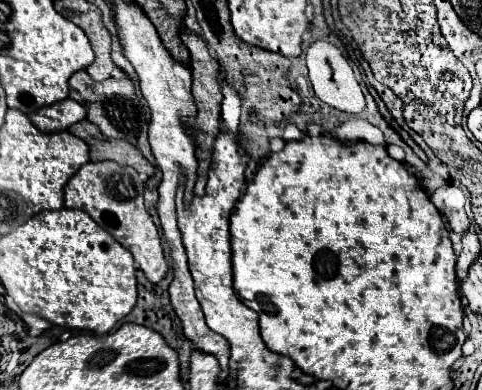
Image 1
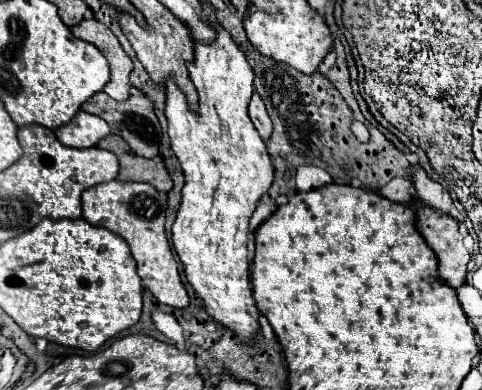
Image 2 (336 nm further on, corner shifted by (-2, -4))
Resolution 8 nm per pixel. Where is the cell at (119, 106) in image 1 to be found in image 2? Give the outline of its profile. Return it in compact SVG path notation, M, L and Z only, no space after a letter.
M101 90L101 92L93 94L81 108L83 108L85 112L89 112L89 114L101 116L101 118L109 124L111 132L117 134L117 136L121 136L121 138L129 144L129 148L131 148L135 154L145 156L145 158L157 156L157 152L159 152L159 142L161 142L161 126L159 126L159 120L157 120L157 116L155 116L155 112L153 112L153 104L151 104L151 100L149 100L145 94L137 92L137 94L131 94L131 96L129 96L127 100L123 100L123 102L115 102L115 100L111 100L111 98Z

